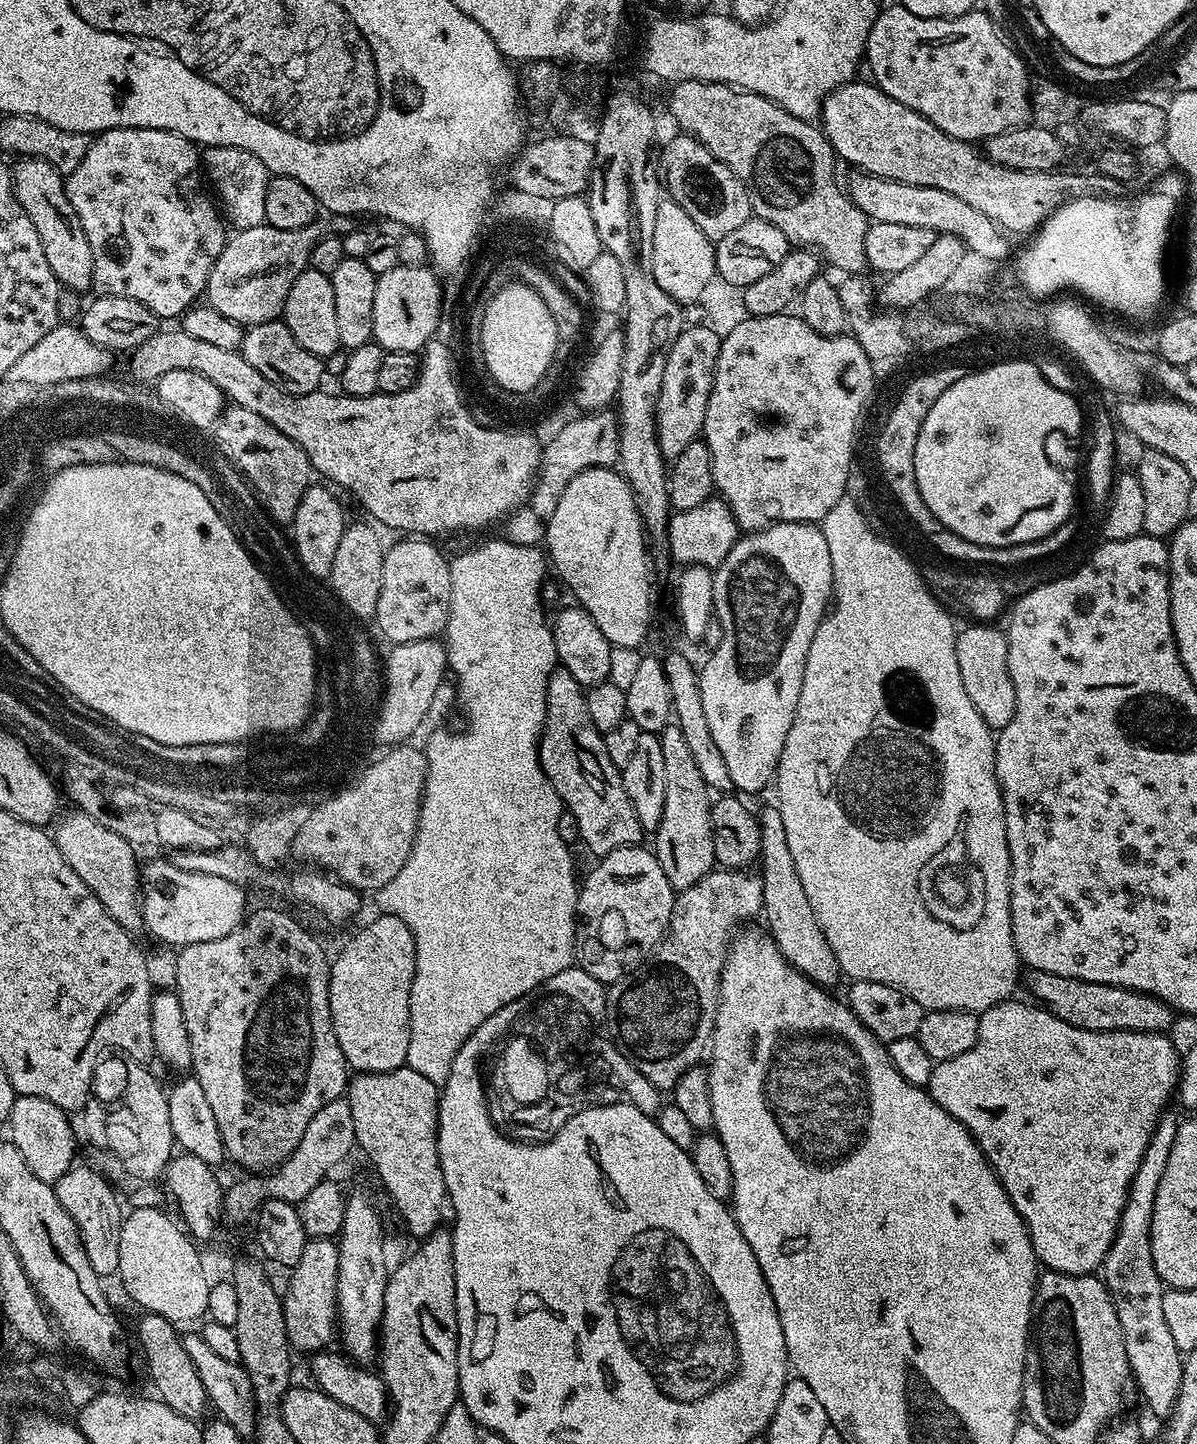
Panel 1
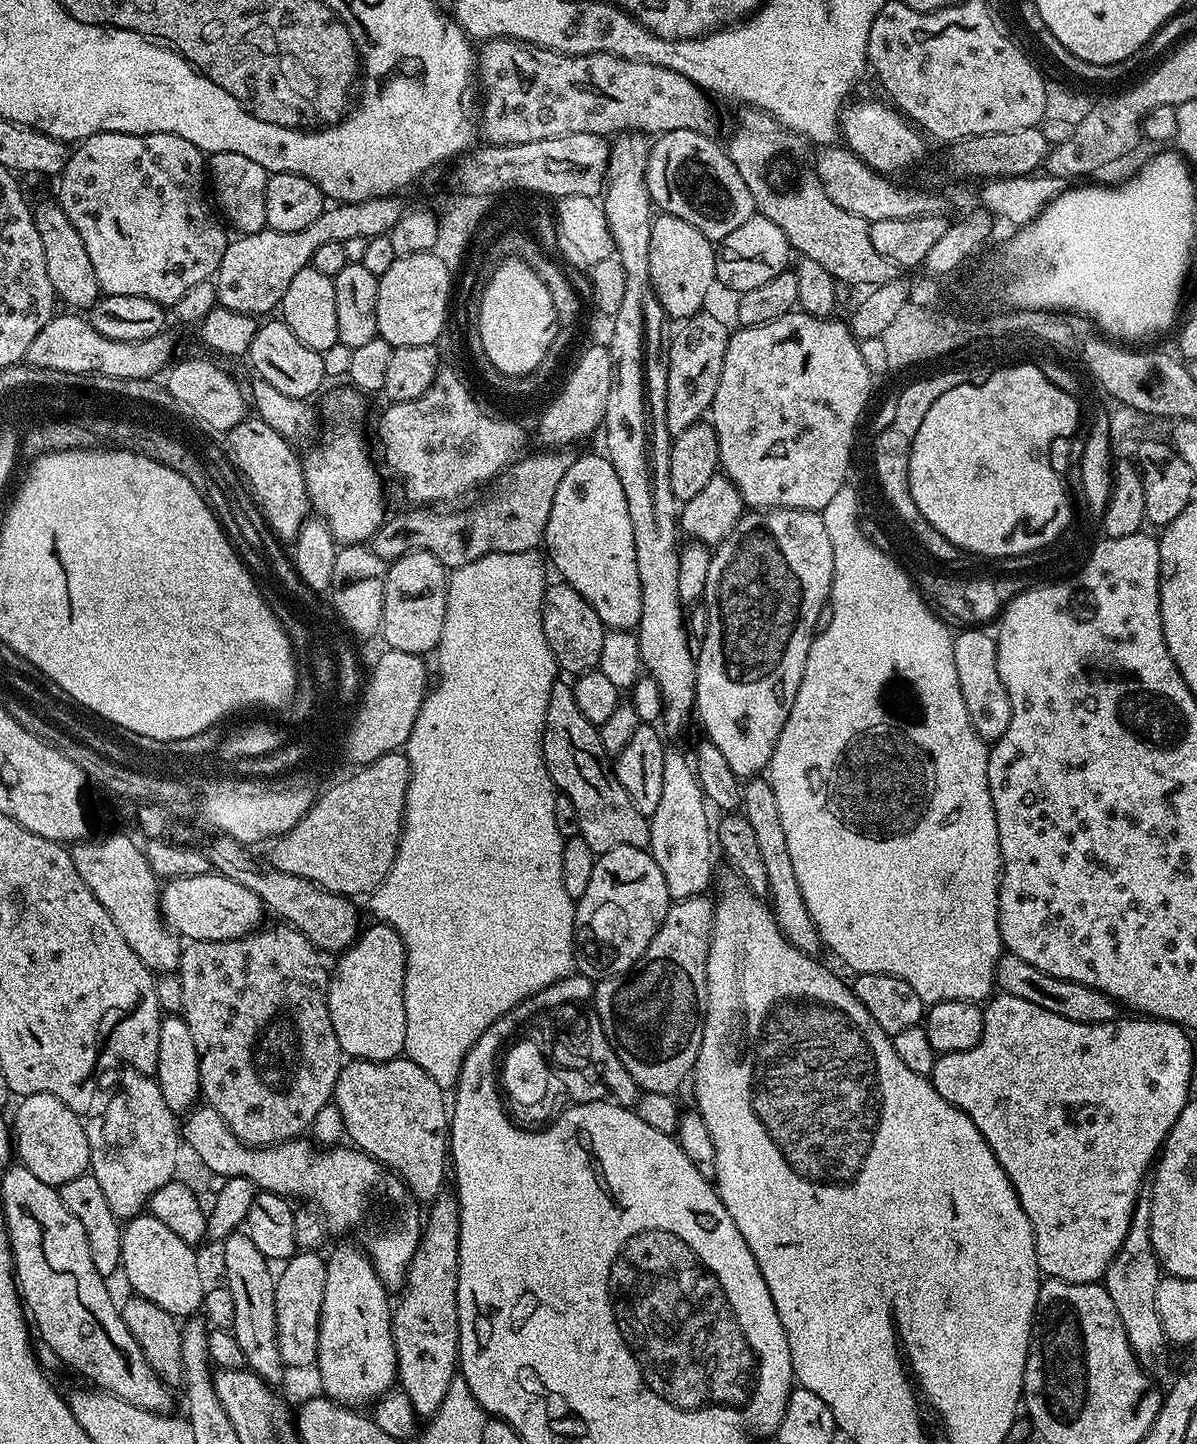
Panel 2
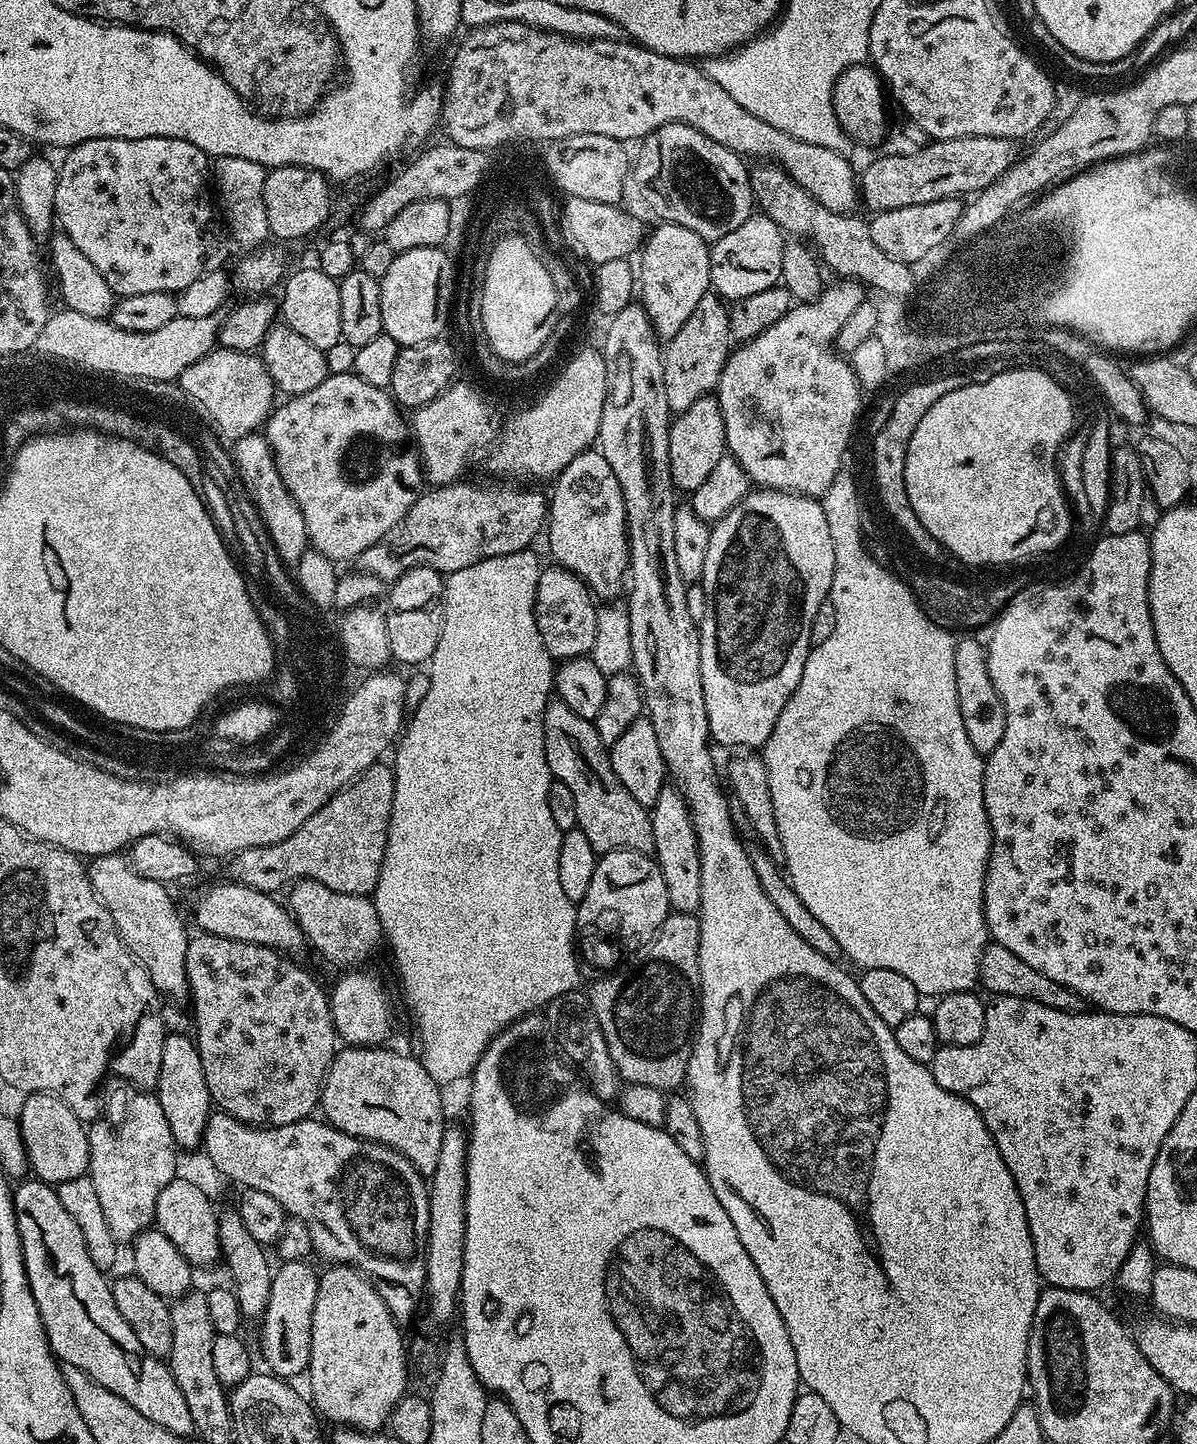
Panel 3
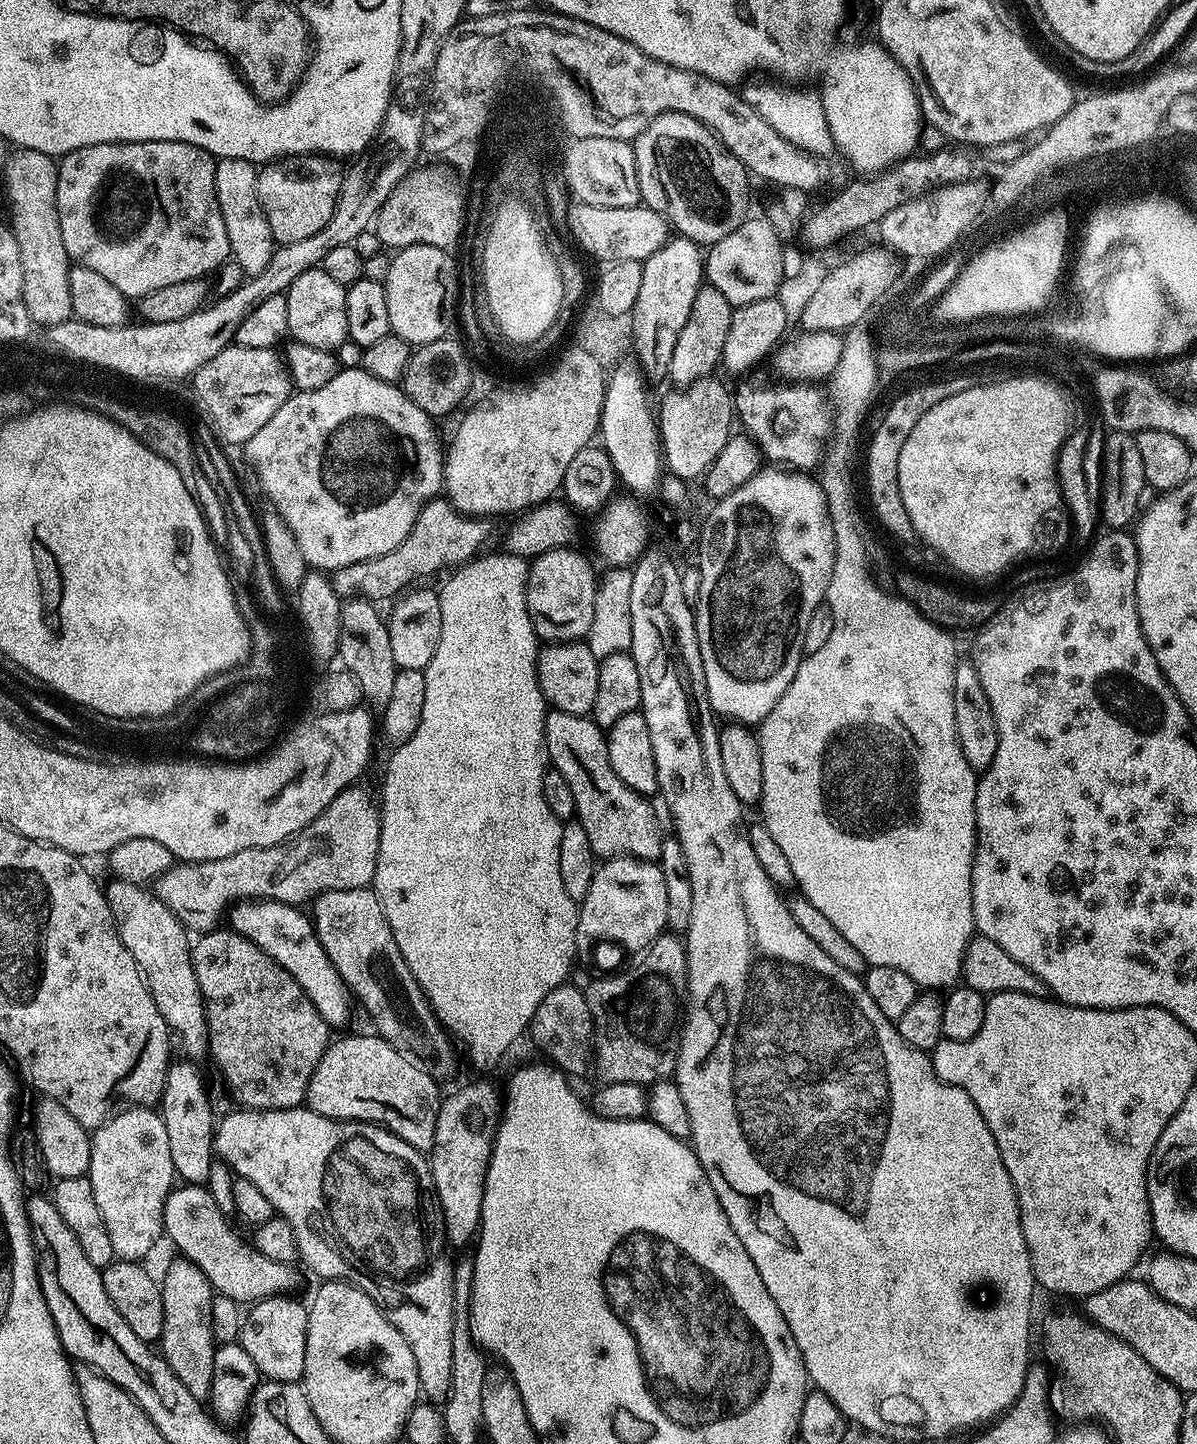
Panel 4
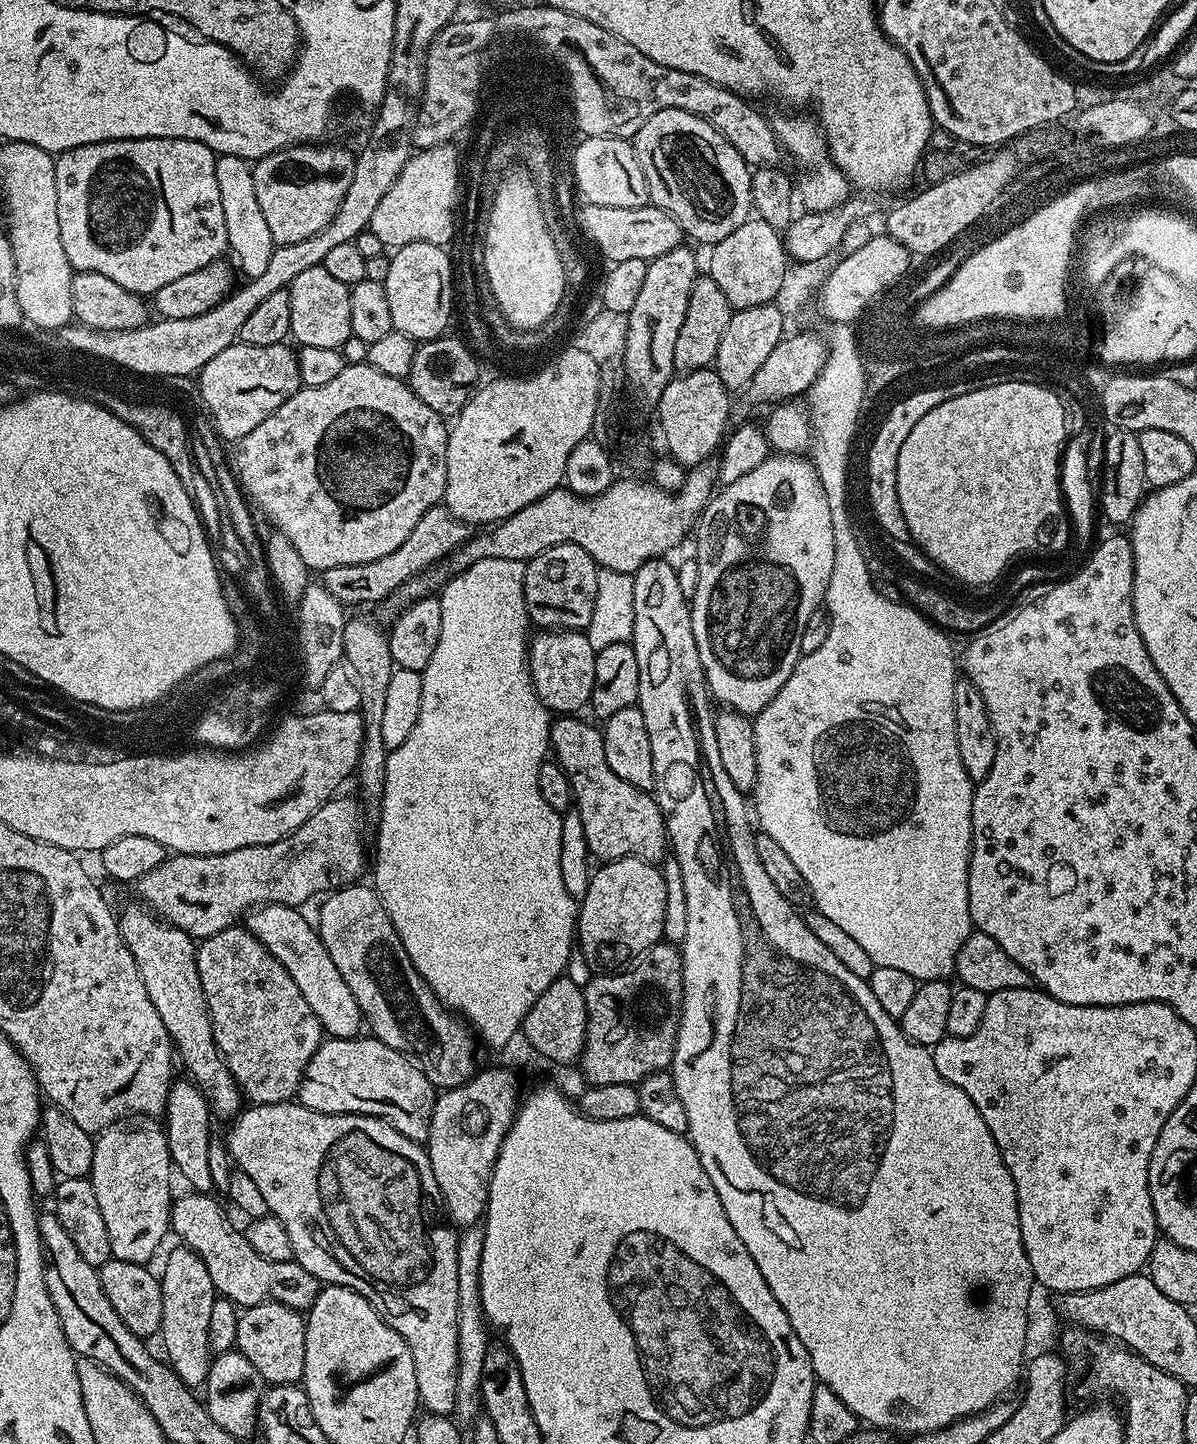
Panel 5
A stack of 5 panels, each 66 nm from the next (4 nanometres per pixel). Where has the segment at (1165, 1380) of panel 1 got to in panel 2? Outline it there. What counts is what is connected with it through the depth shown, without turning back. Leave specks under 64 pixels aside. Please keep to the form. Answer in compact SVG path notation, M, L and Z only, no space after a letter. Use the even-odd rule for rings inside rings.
M1145 1186L1140 1189L1140 1197L1134 1206L1134 1214L1130 1222L1130 1230L1126 1230L1126 1238L1114 1254L1110 1266L1102 1281L1104 1289L1110 1294L1114 1306L1118 1309L1118 1318L1122 1318L1122 1326L1126 1326L1126 1338L1132 1349L1136 1351L1136 1359L1149 1362L1160 1356L1166 1347L1162 1322L1158 1318L1158 1305L1154 1297L1158 1294L1158 1282L1162 1279L1162 1269L1152 1241L1152 1189Z

